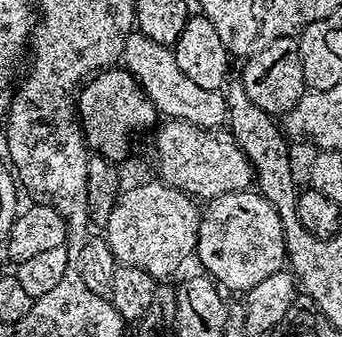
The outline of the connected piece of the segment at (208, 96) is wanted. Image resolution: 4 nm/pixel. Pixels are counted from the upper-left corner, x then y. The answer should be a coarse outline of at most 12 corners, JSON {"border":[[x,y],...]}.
{"border":[[135,30],[121,64],[156,113],[219,130],[227,97],[185,78],[174,51]]}

